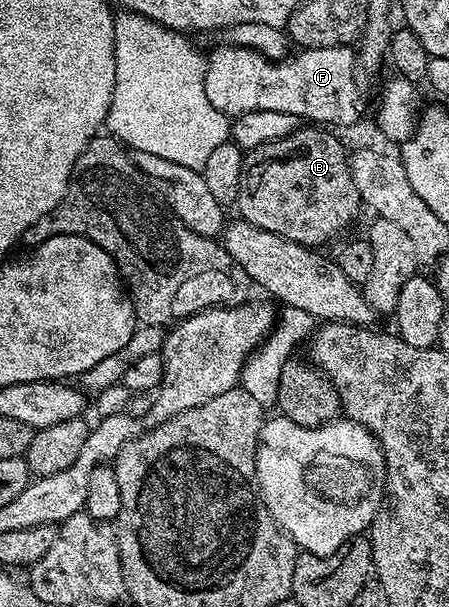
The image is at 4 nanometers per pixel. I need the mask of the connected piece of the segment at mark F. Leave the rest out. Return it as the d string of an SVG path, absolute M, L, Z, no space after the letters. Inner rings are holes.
M221 44L221 48L207 53L204 85L206 98L210 98L210 106L214 106L214 110L218 110L223 116L235 118L254 110L278 110L282 114L294 114L301 121L311 122L316 126L336 126L332 124L352 124L364 112L364 96L360 93L359 82L356 81L358 56L351 47L303 49L296 52L296 57L293 55L278 61L267 60L262 54L237 44Z

